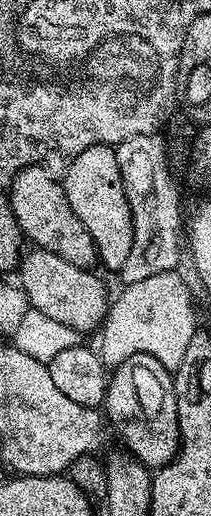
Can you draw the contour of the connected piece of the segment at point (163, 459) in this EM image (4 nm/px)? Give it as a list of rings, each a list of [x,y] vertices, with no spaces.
[[[130,355],[113,369],[107,382],[105,410],[111,421],[119,425],[119,433],[128,445],[130,456],[154,471],[175,460],[178,456],[180,421],[175,409],[176,397],[172,372],[168,371],[153,355]]]

